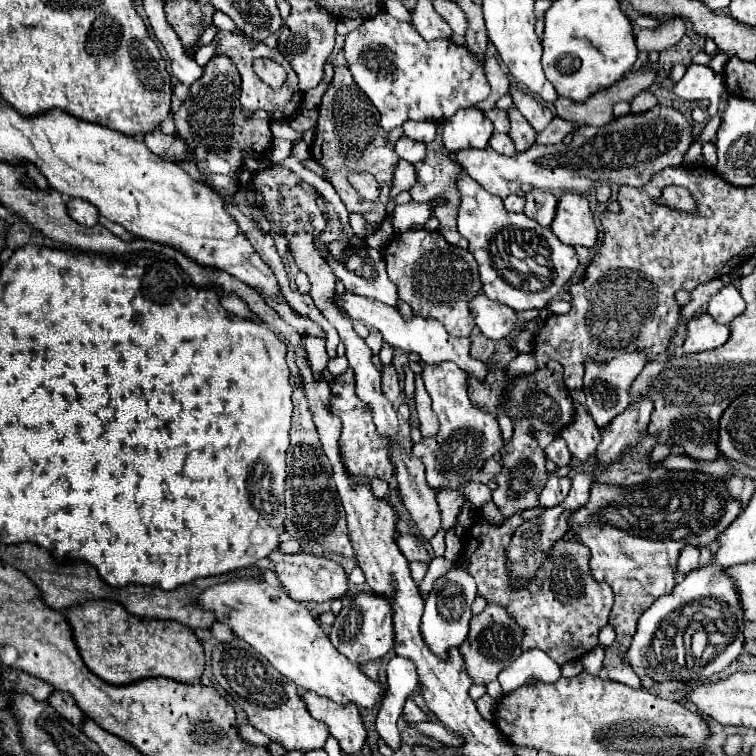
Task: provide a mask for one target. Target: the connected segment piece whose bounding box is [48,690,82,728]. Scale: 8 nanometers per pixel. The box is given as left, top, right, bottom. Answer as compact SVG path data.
M54 690L50 694L50 700L48 704L62 716L66 716L66 720L70 720L72 724L76 724L76 728L80 728L82 724L82 712L78 708L78 704L74 702L74 698L66 692L60 692L60 690Z

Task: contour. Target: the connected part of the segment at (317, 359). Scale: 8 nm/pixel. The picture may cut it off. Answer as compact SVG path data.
M306 336L304 348L306 348L306 360L312 368L314 380L326 379L324 370L328 368L328 360L330 360L330 356L326 352L326 342L316 336Z

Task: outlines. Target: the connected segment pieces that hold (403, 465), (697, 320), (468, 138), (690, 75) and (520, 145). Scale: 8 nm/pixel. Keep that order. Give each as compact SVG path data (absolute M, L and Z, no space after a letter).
M392 444L392 462L398 472L398 484L402 492L402 502L410 512L422 538L432 540L440 530L440 508L436 494L422 480L422 464L410 460L410 452L404 452L398 444Z
M702 312L686 322L686 340L684 340L684 352L706 352L722 346L730 336L728 326L718 324L708 312Z
M460 108L446 124L442 124L444 146L450 152L462 148L486 148L492 132L492 122L478 108Z
M690 64L684 78L676 82L674 94L682 100L708 100L718 102L720 94L726 90L722 88L722 74L716 74L710 66L696 66Z
M508 108L508 114L510 114L510 138L516 144L516 152L528 150L536 142L538 132L530 128L526 120L522 120L522 114L516 108Z

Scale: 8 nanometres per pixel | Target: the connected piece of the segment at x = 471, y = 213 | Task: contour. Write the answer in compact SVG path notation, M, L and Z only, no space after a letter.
M458 176L456 188L460 192L458 232L470 242L468 250L480 266L484 294L514 310L532 310L550 304L578 268L576 250L562 244L550 228L542 228L526 214L508 212L502 198L486 192L470 176Z

